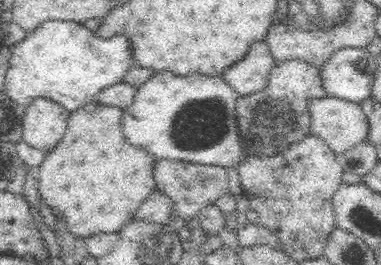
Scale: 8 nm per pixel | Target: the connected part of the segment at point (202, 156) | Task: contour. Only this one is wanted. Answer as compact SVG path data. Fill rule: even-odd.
M157 71L148 81L138 86L138 95L124 115L124 134L156 154L157 158L170 158L212 164L224 168L238 168L250 154L250 144L242 134L238 120L238 99L242 95L236 87L228 83L224 74L208 75L193 71L186 75L176 75L172 71Z

